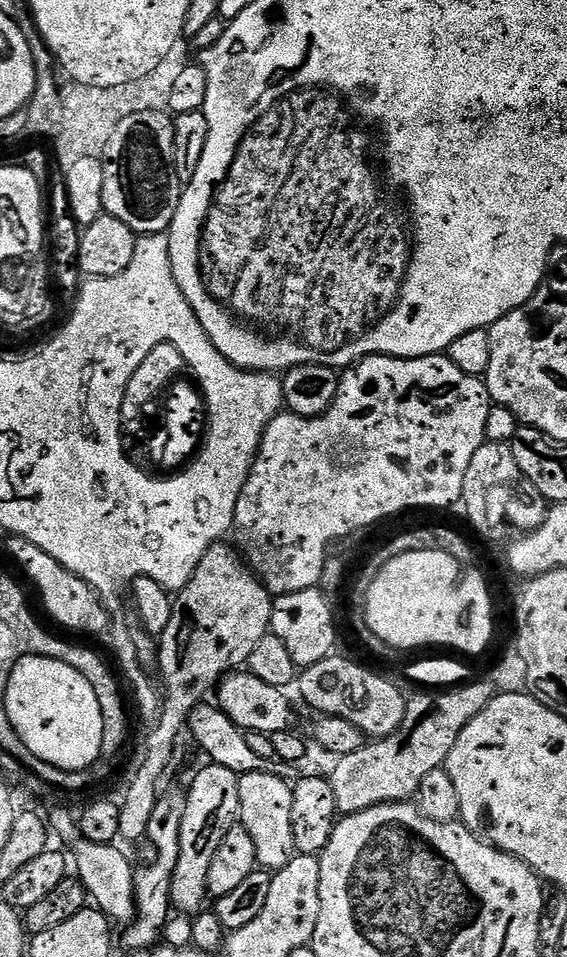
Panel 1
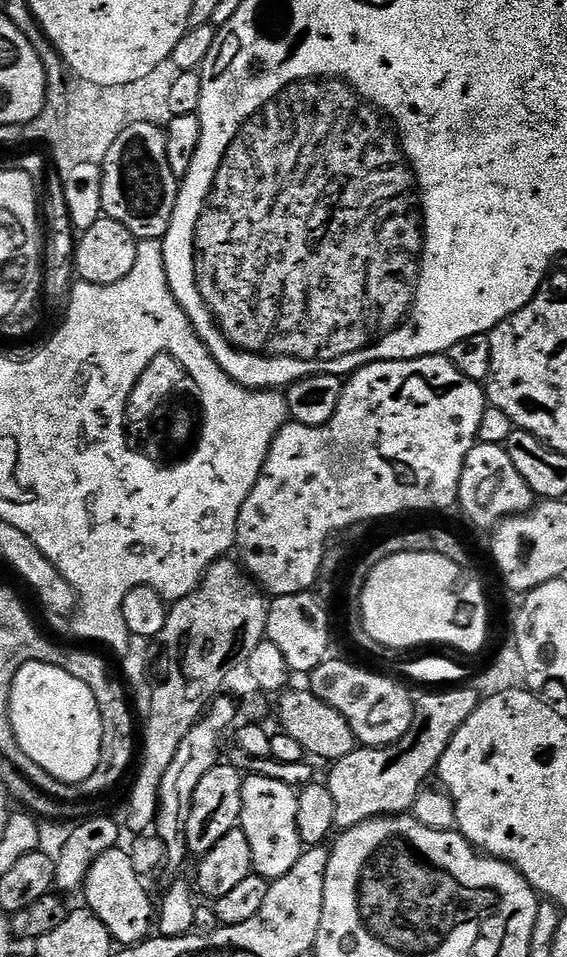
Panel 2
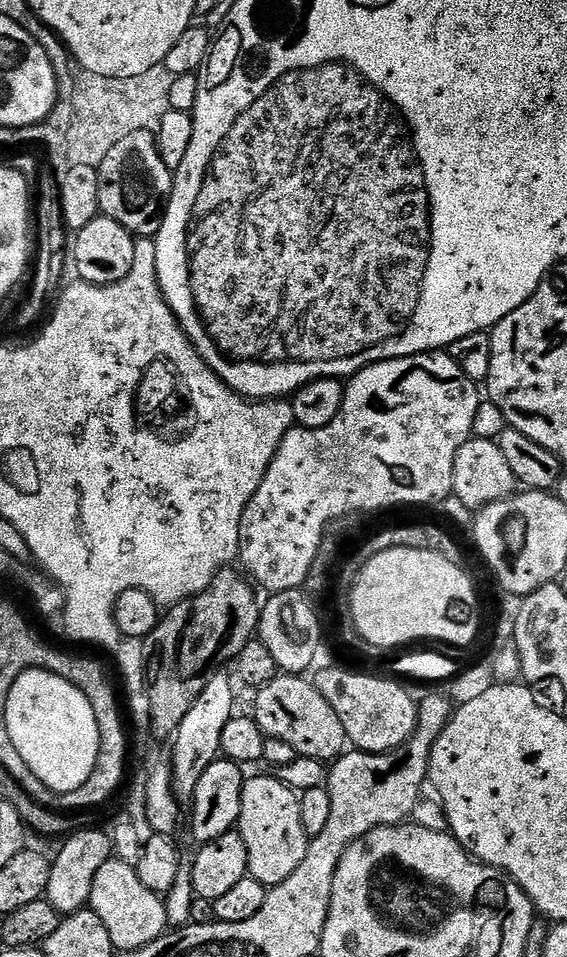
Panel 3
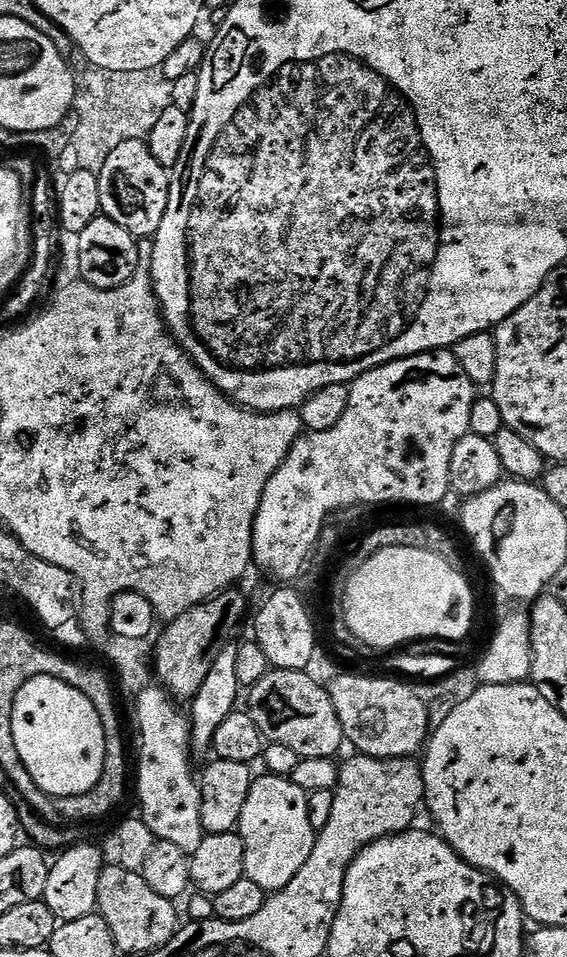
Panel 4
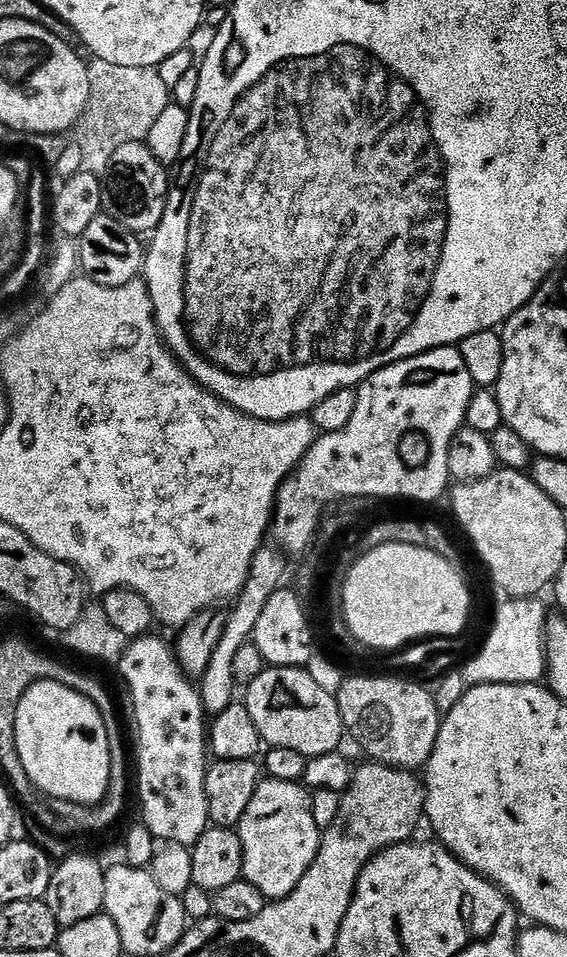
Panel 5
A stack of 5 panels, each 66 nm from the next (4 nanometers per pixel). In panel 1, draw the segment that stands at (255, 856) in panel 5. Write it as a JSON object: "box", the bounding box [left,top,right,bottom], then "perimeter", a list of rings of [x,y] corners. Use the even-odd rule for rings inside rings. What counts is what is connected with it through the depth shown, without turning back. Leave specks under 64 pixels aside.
{"box":[238,772,297,874],"perimeter":[[[251,772],[240,777],[238,798],[240,799],[238,820],[254,842],[256,863],[261,869],[274,874],[282,866],[289,864],[292,857],[297,855],[292,825],[292,811],[294,810],[292,784],[274,774]]]}

